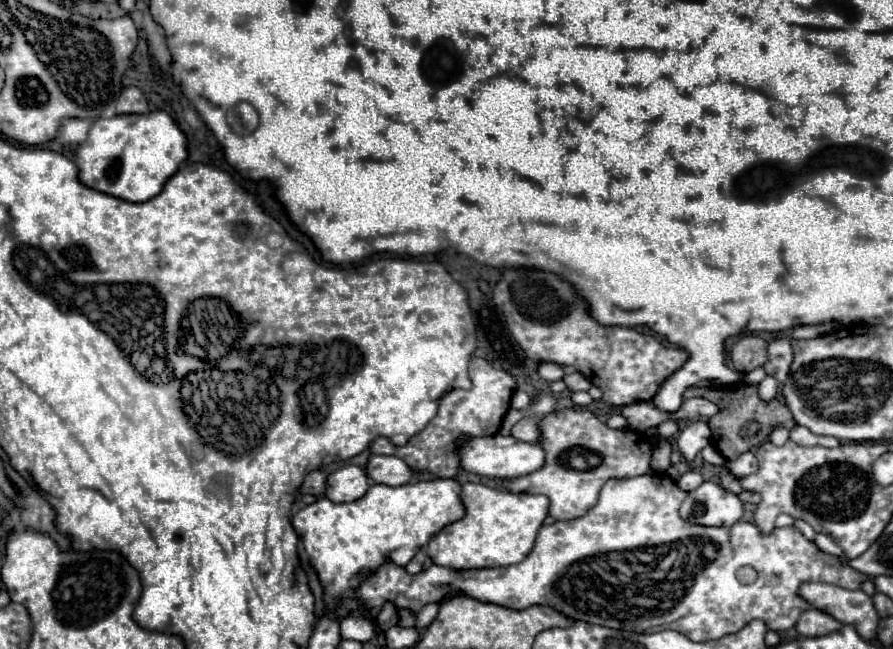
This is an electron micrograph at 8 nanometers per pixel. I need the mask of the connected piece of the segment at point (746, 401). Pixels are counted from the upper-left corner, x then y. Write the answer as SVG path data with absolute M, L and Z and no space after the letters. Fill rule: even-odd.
M751 385L737 387L733 393L731 393L731 389L723 389L723 387L701 387L701 389L691 387L691 389L687 389L683 393L683 397L685 399L689 399L689 397L705 397L705 399L709 399L709 401L713 401L713 403L717 403L721 407L721 413L717 413L713 417L715 423L709 423L709 427L711 427L713 437L715 437L715 447L723 453L725 459L737 459L741 453L751 451L753 447L761 445L763 441L767 441L767 437L771 435L771 431L775 427L793 429L797 425L795 419L793 419L793 415L791 415L791 411L789 411L789 407L785 403L781 403L777 399L773 399L773 401L761 401L759 395L757 395L757 387L751 387ZM749 421L759 421L761 423L761 431L753 439L745 439L739 433L741 427L745 423L749 423Z

